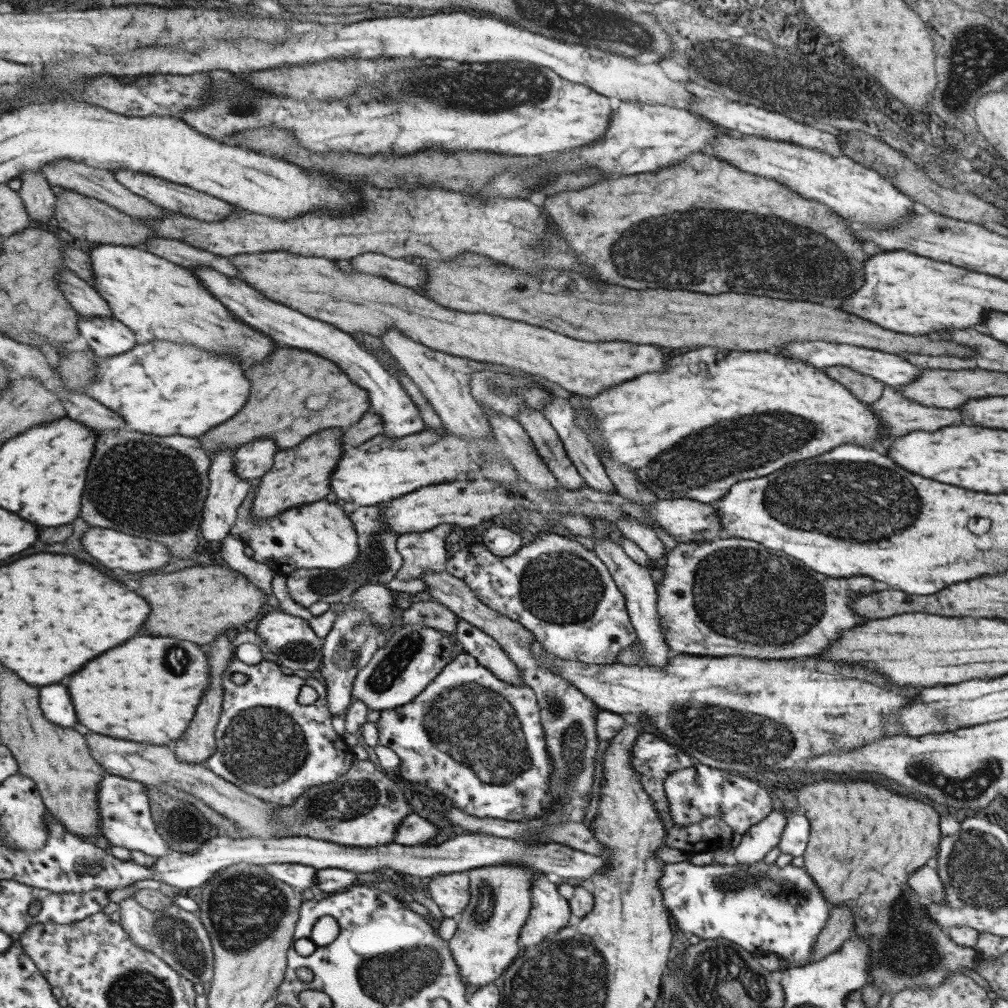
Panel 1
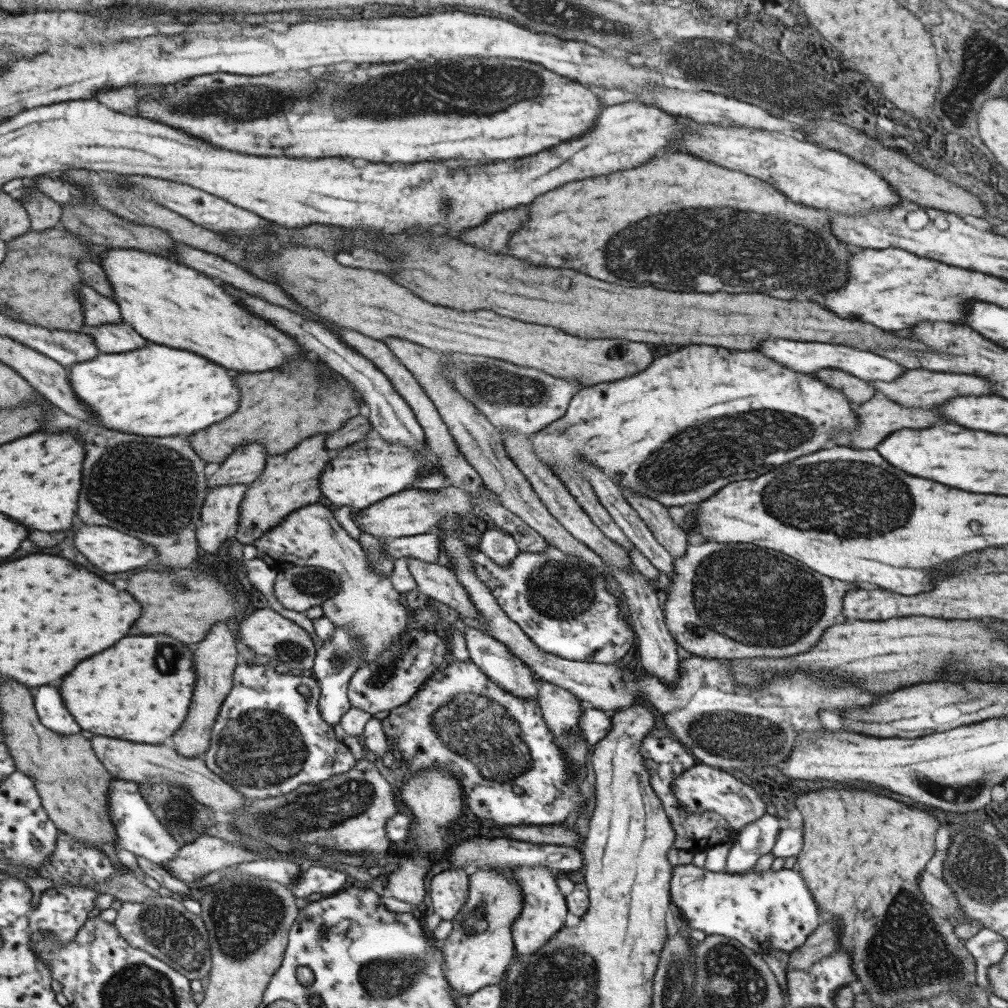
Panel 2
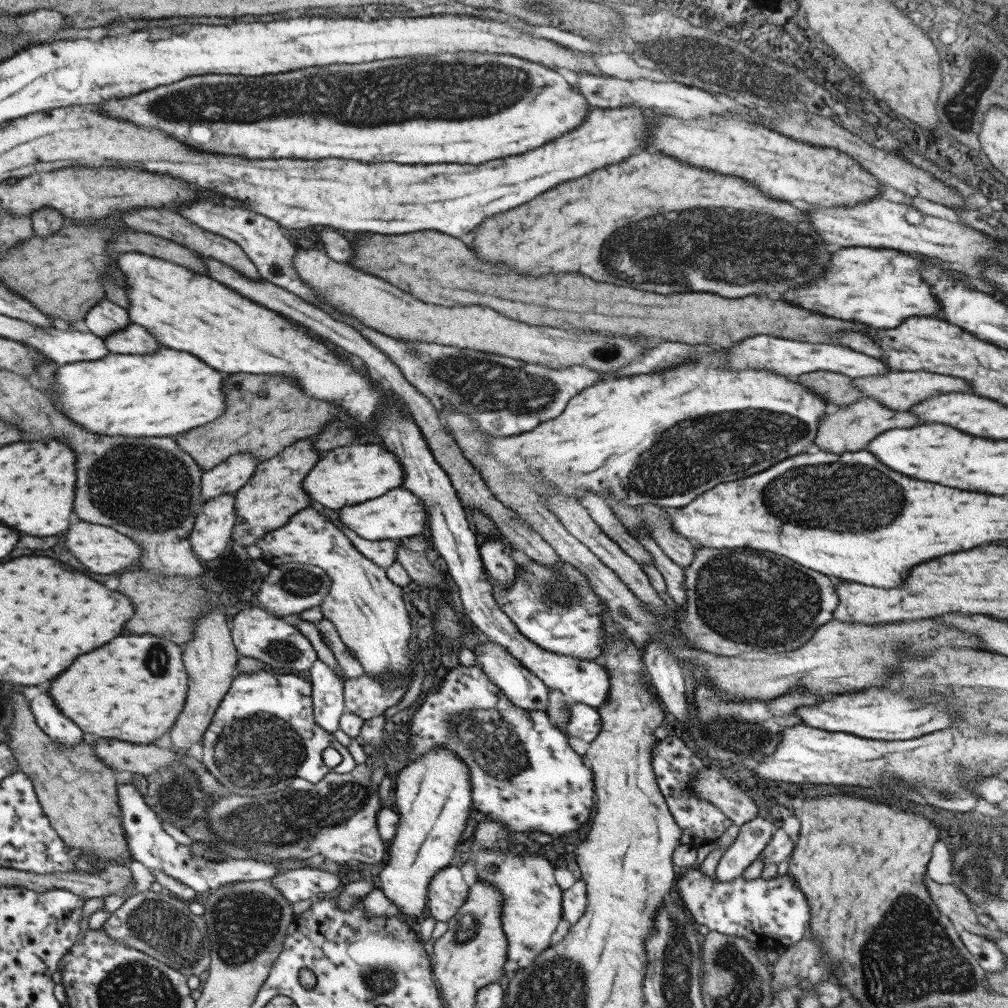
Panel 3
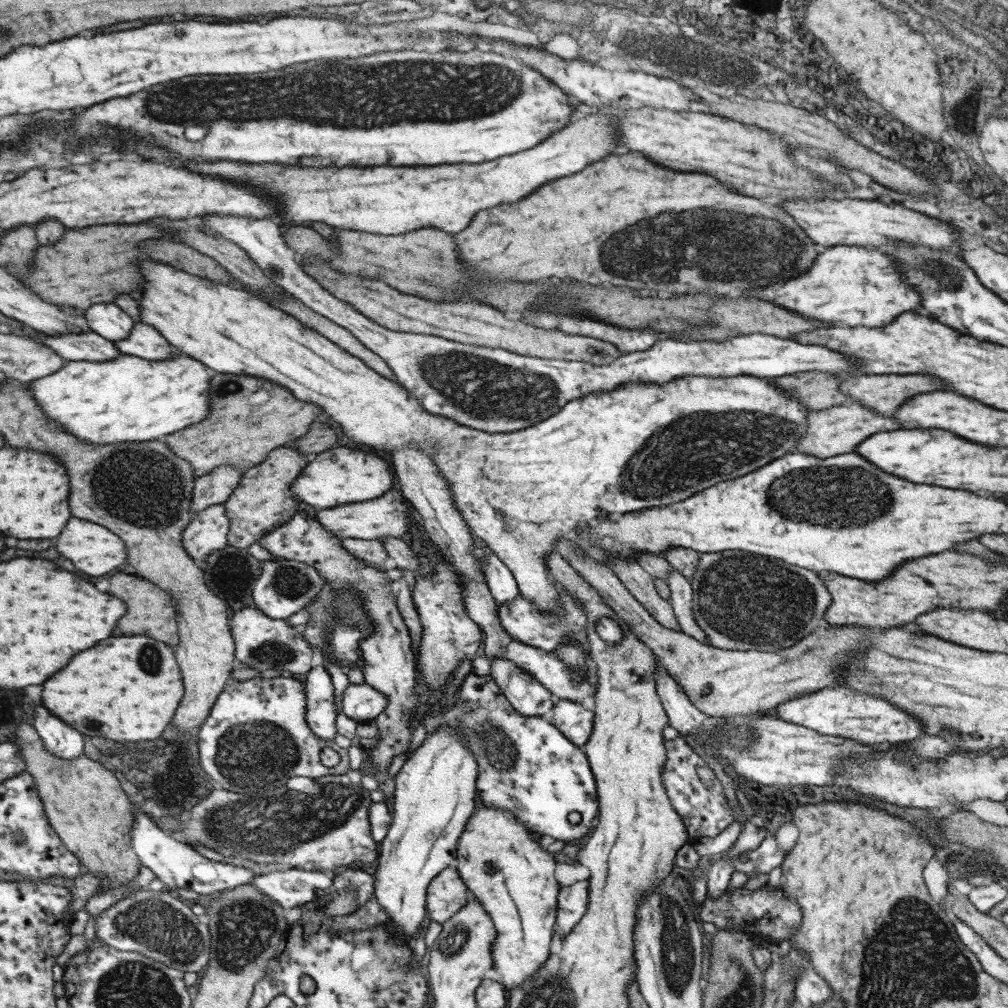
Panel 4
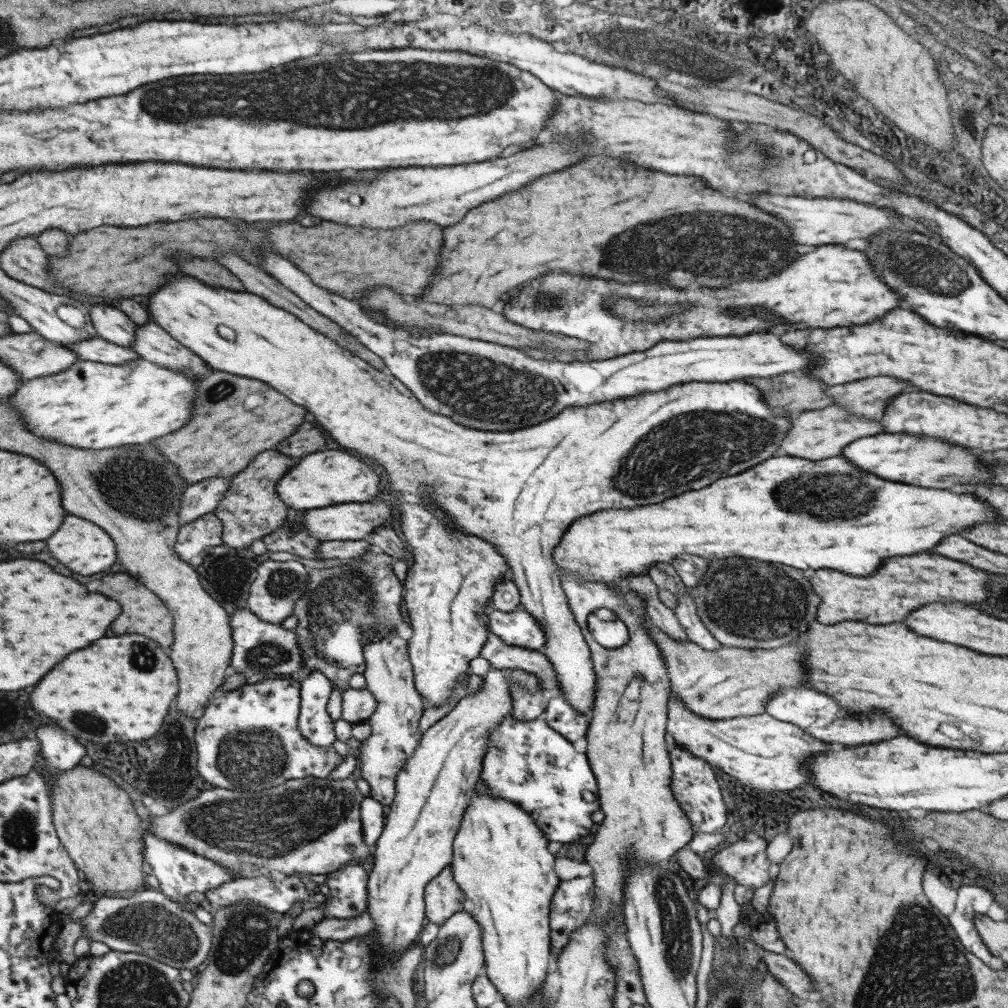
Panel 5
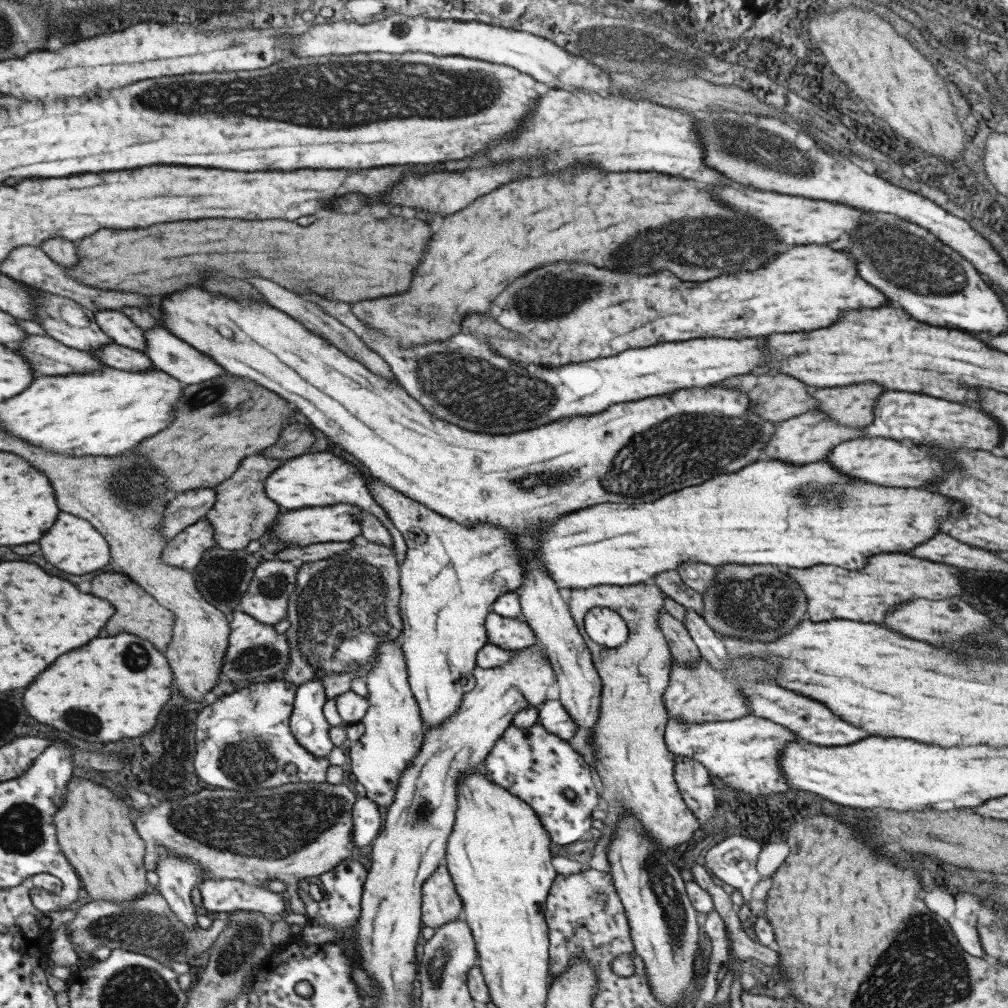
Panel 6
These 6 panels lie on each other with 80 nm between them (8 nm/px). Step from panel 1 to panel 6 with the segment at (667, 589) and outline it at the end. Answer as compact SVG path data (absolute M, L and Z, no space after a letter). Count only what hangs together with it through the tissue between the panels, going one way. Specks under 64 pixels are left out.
M727 564L714 569L712 583L702 595L702 620L710 630L717 635L735 636L744 640L773 640L776 636L789 633L797 622L806 616L806 596L801 592L800 586L792 581L785 568L775 565L747 566L747 564Z

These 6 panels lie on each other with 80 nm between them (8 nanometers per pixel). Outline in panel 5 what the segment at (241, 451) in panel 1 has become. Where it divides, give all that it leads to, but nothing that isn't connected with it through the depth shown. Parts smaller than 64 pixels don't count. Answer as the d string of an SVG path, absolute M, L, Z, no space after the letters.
M211 477L185 487L181 493L179 511L177 511L179 528L212 512L223 499L228 484L229 478Z

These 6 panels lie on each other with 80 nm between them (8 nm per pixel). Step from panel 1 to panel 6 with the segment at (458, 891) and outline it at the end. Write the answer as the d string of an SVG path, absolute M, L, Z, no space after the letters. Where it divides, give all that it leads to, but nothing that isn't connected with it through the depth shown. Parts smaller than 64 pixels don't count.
M438 865L421 887L421 922L437 928L461 917L463 906L445 865Z

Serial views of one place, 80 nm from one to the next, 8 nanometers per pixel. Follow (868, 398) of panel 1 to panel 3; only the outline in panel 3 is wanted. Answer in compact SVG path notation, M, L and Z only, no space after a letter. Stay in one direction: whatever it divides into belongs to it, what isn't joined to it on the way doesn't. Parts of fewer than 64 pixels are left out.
M813 371L792 379L817 393L832 406L853 404L862 397L862 392L852 383L852 379L839 373Z

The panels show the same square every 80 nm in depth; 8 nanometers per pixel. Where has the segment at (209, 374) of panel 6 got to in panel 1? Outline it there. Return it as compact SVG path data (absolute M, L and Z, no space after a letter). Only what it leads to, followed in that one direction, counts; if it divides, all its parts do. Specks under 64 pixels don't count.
M78 317L78 334L85 338L97 358L109 357L135 346L134 332L112 317Z

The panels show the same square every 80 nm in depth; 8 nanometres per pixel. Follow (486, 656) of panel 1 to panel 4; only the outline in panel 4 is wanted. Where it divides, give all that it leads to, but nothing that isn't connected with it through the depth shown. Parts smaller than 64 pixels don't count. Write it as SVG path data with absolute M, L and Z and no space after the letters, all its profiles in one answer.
M489 659L489 675L521 716L542 716L552 709L553 695L510 660Z

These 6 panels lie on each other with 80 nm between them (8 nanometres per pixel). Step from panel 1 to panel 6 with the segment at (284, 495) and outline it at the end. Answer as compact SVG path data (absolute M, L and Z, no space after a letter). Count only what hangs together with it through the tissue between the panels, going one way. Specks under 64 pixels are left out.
M261 452L247 455L239 462L231 476L215 485L215 503L203 518L211 524L213 540L217 547L225 550L245 549L251 540L260 540L269 525L277 519L279 506L265 496L263 486L265 479L280 465L280 461Z

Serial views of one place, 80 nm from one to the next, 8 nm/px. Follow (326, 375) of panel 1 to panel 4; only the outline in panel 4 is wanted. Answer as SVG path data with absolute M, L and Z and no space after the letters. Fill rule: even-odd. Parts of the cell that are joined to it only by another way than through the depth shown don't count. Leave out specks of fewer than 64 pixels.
M213 373L208 387L209 408L211 408L209 416L199 424L191 424L187 428L183 428L175 434L168 434L161 439L175 456L186 460L191 465L195 478L213 471L214 467L233 464L233 467L248 469L255 466L267 458L268 452L283 446L283 444L290 444L293 440L303 436L308 431L309 425L322 419L323 416L322 408L317 407L316 404L295 399L286 388L267 379L247 375ZM259 389L267 391L267 400L262 404L249 404L249 396Z

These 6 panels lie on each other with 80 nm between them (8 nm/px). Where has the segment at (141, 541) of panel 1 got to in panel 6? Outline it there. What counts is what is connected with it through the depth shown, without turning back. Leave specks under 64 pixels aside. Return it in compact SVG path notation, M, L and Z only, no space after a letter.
M59 512L59 520L55 520L55 528L51 528L51 532L47 532L43 540L39 540L43 558L69 574L87 574L87 572L103 568L105 564L110 564L110 550L107 546L103 536L95 532L95 528L92 528L89 522L75 518L67 512Z

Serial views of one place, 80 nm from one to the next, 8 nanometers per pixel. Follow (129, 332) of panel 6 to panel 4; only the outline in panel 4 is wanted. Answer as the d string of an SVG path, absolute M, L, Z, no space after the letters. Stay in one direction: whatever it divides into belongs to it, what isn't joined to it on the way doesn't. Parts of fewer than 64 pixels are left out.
M114 302L93 304L83 313L88 330L113 343L127 338L134 324Z

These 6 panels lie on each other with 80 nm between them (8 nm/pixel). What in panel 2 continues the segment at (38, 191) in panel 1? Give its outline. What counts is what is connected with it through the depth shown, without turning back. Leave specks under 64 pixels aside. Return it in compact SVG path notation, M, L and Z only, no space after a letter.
M42 192L28 196L24 204L30 220L31 231L42 231L59 227L60 206Z

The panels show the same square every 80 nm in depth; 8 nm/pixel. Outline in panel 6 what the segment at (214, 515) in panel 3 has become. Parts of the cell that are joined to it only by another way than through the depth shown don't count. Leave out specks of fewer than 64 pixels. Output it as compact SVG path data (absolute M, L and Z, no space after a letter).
M202 517L167 541L161 552L161 564L190 572L203 551L215 546L211 524Z

